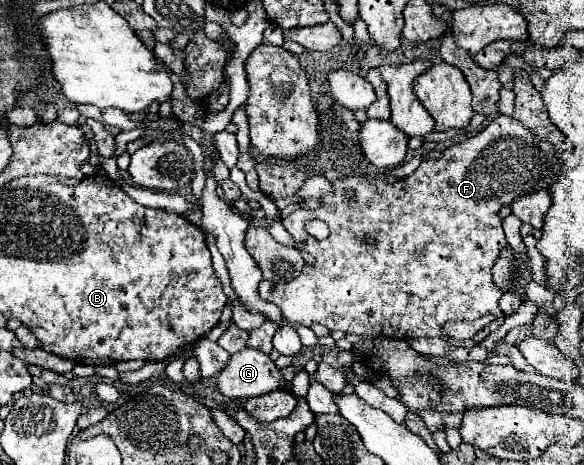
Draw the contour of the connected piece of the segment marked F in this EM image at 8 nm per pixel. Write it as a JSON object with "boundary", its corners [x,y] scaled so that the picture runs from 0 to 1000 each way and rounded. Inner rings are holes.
{"boundary":[[[772,62],[762,67],[759,75],[759,97],[755,97],[755,127],[783,148],[793,153],[803,187],[807,187],[807,200],[810,200],[810,217],[807,217],[807,234],[810,243],[827,243],[830,252],[848,252],[824,286],[817,286],[813,295],[800,299],[796,308],[786,308],[786,312],[776,312],[769,320],[759,325],[759,333],[745,346],[724,346],[711,372],[704,372],[700,381],[693,385],[683,385],[676,394],[663,394],[656,372],[625,372],[625,376],[591,376],[587,385],[574,385],[567,389],[567,402],[570,411],[560,415],[560,419],[550,419],[550,445],[546,449],[529,449],[529,454],[502,454],[495,467],[485,467],[481,480],[488,484],[491,497],[498,497],[498,505],[505,510],[509,527],[515,540],[526,540],[539,553],[539,570],[522,570],[515,591],[495,609],[485,609],[485,613],[467,613],[461,604],[447,604],[443,609],[443,639],[450,647],[461,647],[461,652],[471,652],[485,682],[502,695],[502,699],[519,699],[519,703],[533,703],[536,695],[550,695],[557,703],[563,703],[567,712],[591,712],[591,716],[608,716],[608,720],[622,720],[622,725],[663,725],[663,729],[717,729],[717,725],[759,725],[759,712],[755,703],[765,695],[765,690],[810,690],[810,686],[820,686],[827,682],[830,673],[844,673],[851,677],[851,690],[844,690],[844,699],[830,703],[827,712],[820,712],[813,725],[807,729],[796,729],[796,733],[779,733],[772,729],[772,742],[783,742],[783,746],[810,746],[817,742],[817,733],[830,729],[841,712],[848,712],[858,695],[861,695],[861,669],[854,665],[854,643],[858,643],[858,622],[848,617],[844,600],[841,600],[841,574],[844,566],[851,561],[851,553],[858,548],[861,531],[868,527],[868,514],[865,514],[865,501],[861,501],[861,471],[854,467],[854,454],[865,445],[865,441],[875,441],[882,424],[892,424],[892,419],[902,419],[902,415],[913,415],[913,411],[923,411],[923,406],[937,406],[947,398],[947,389],[957,381],[957,351],[950,342],[950,320],[943,308],[930,303],[930,299],[920,299],[909,282],[902,282],[899,273],[892,273],[892,265],[885,265],[878,252],[868,252],[868,247],[854,247],[854,234],[851,234],[851,217],[854,217],[854,191],[858,191],[858,178],[851,170],[851,153],[848,148],[824,148],[800,110],[793,110],[789,101],[783,101],[776,92],[776,75],[772,75]],[[591,406],[604,406],[608,411],[608,428],[604,432],[594,432],[591,428]],[[529,471],[550,471],[563,484],[563,510],[557,518],[543,518],[536,514],[533,505],[522,501],[519,492],[519,480],[529,475]],[[611,505],[635,505],[642,514],[642,527],[611,527]]]}

